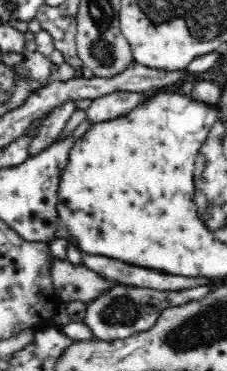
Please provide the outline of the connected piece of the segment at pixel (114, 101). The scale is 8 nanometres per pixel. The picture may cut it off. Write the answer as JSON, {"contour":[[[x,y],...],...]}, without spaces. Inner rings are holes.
{"contour":[[[116,91],[93,99],[89,109],[85,111],[85,118],[90,126],[111,120],[131,111],[139,103],[147,99],[148,93],[132,93],[130,91]]]}

